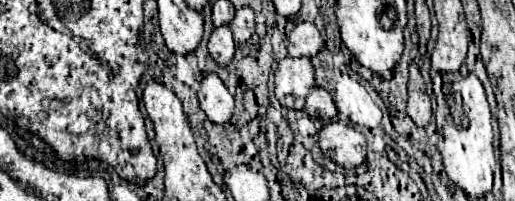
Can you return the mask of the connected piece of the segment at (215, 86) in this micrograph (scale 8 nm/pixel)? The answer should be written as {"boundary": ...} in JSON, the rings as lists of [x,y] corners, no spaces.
{"boundary":[[[206,74],[202,78],[198,100],[200,108],[214,124],[224,124],[234,114],[234,98],[216,74]]]}

